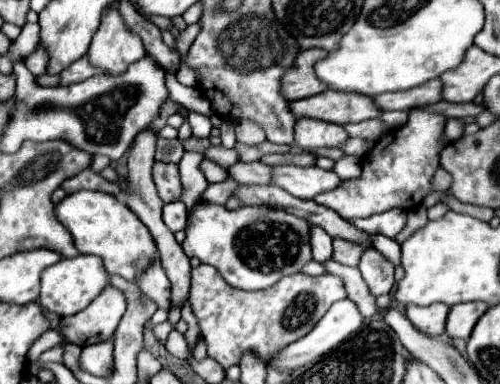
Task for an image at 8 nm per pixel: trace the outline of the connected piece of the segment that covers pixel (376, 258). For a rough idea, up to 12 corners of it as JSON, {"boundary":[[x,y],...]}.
{"boundary":[[366,249],[358,269],[374,297],[392,291],[394,267]]}

